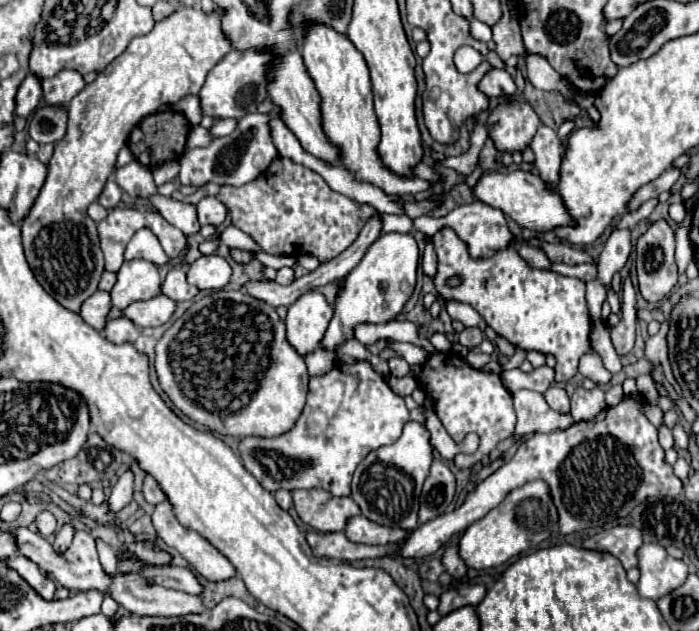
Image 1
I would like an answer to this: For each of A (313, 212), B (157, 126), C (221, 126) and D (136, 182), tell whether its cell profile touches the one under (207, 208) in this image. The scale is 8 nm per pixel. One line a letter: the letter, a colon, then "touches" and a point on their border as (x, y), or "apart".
A: touches (223, 204)
B: apart
C: apart
D: apart

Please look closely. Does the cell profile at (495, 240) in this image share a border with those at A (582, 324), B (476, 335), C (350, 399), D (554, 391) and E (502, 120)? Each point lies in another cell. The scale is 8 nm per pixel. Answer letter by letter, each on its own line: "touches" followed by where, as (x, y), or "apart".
A: touches (467, 244)
B: apart
C: apart
D: apart
E: apart

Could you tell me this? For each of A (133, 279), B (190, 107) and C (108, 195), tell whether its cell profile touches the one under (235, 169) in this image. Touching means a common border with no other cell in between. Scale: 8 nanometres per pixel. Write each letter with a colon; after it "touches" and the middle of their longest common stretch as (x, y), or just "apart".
A: apart
B: apart
C: apart

